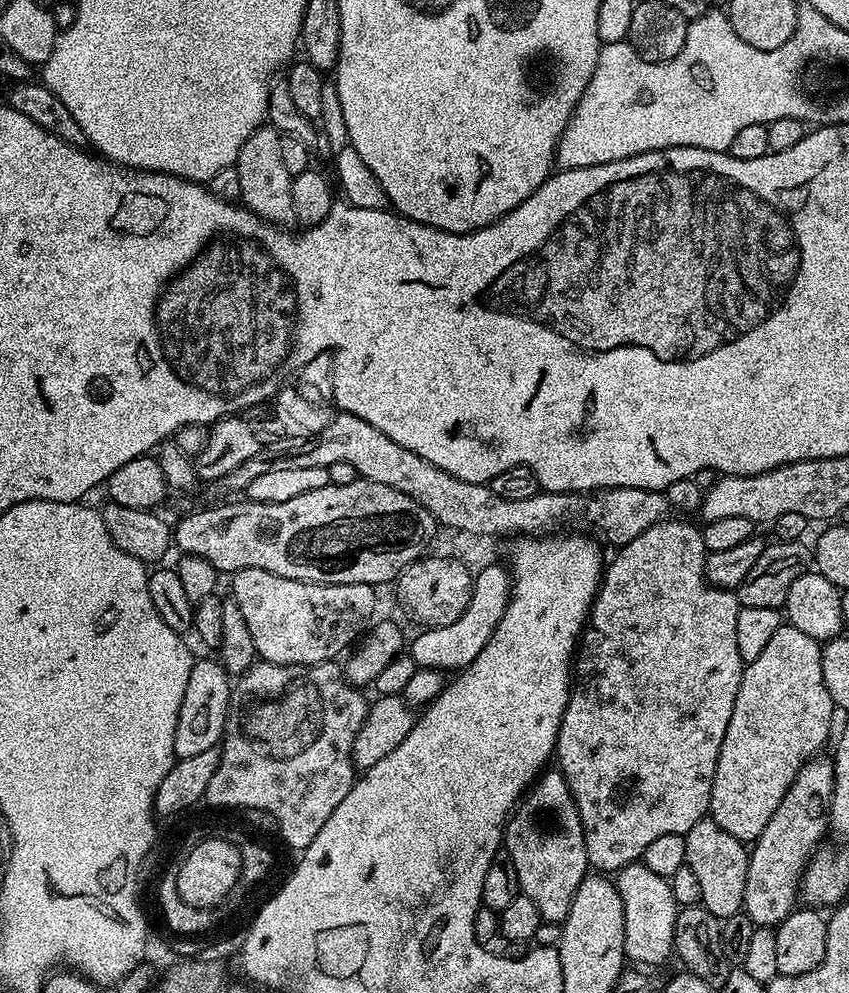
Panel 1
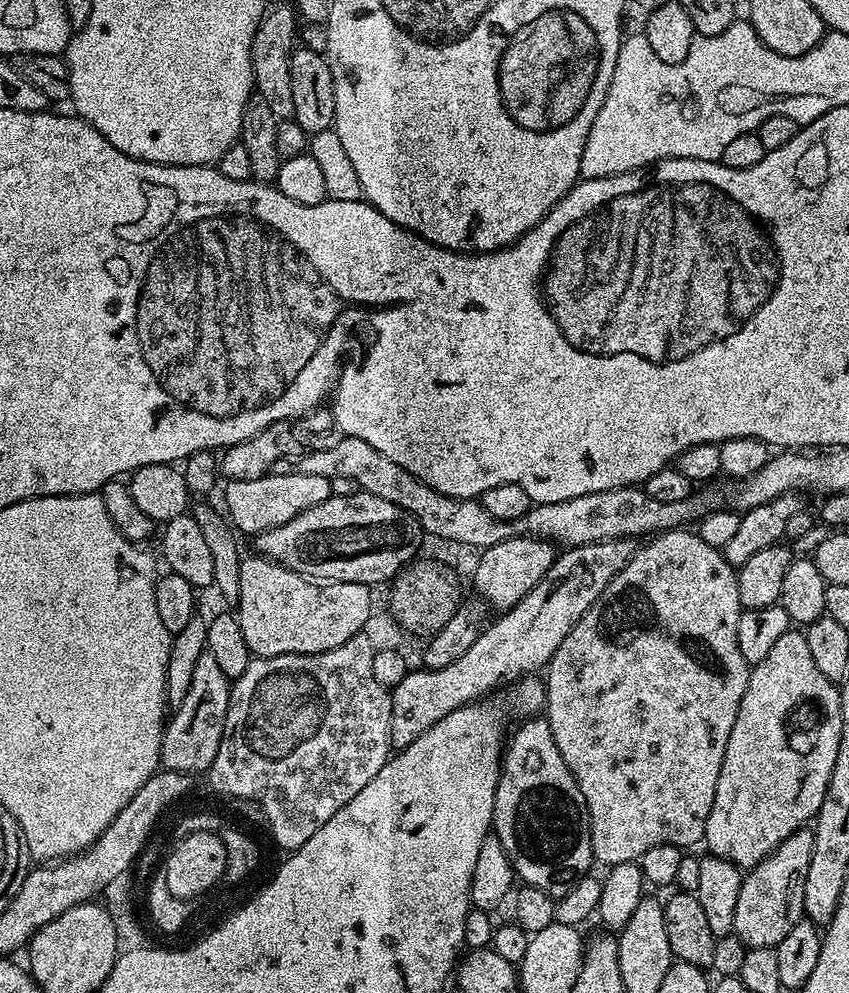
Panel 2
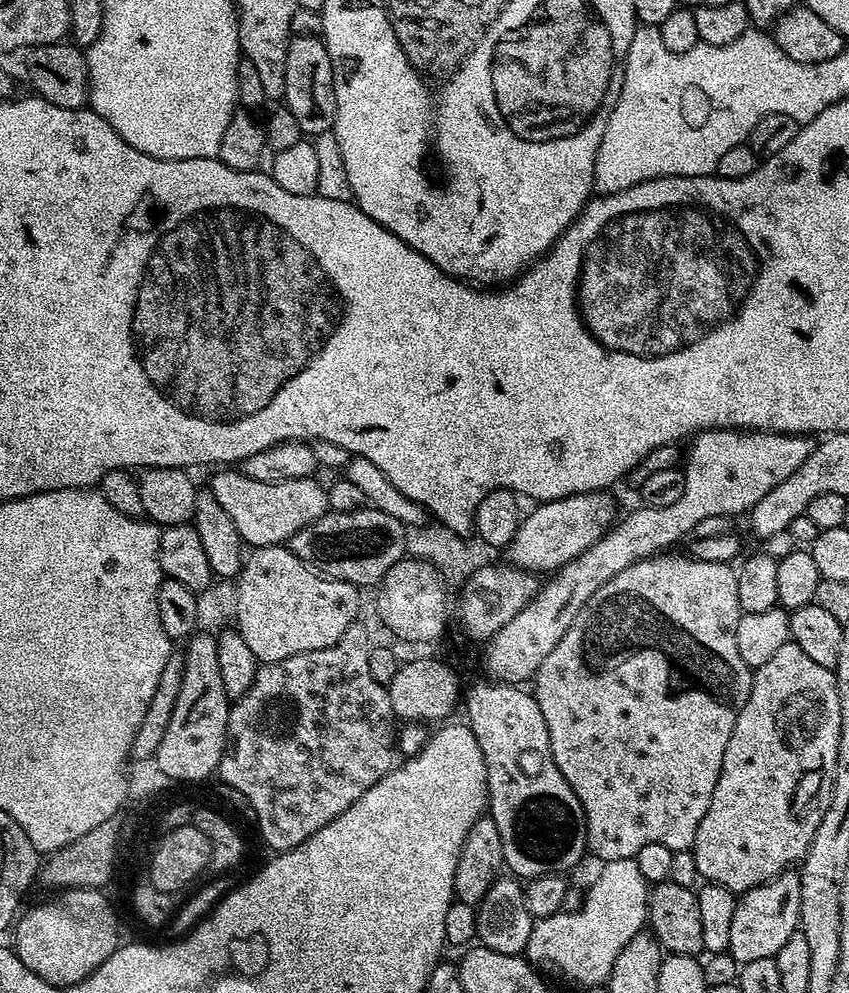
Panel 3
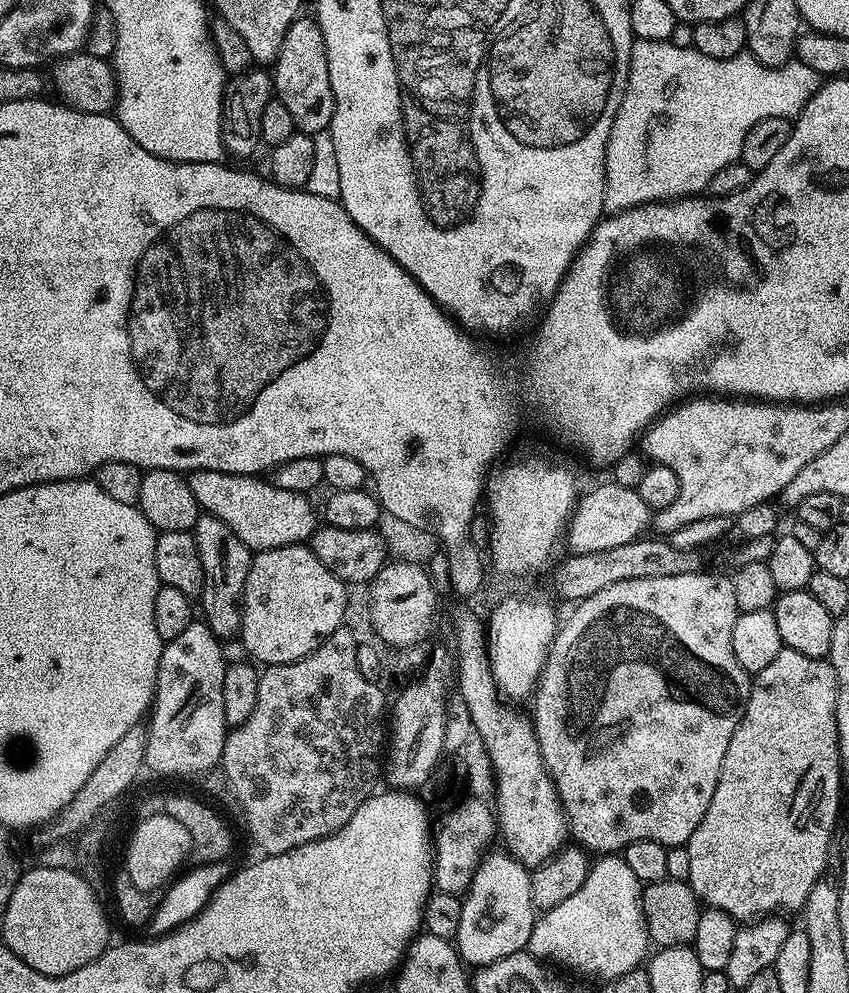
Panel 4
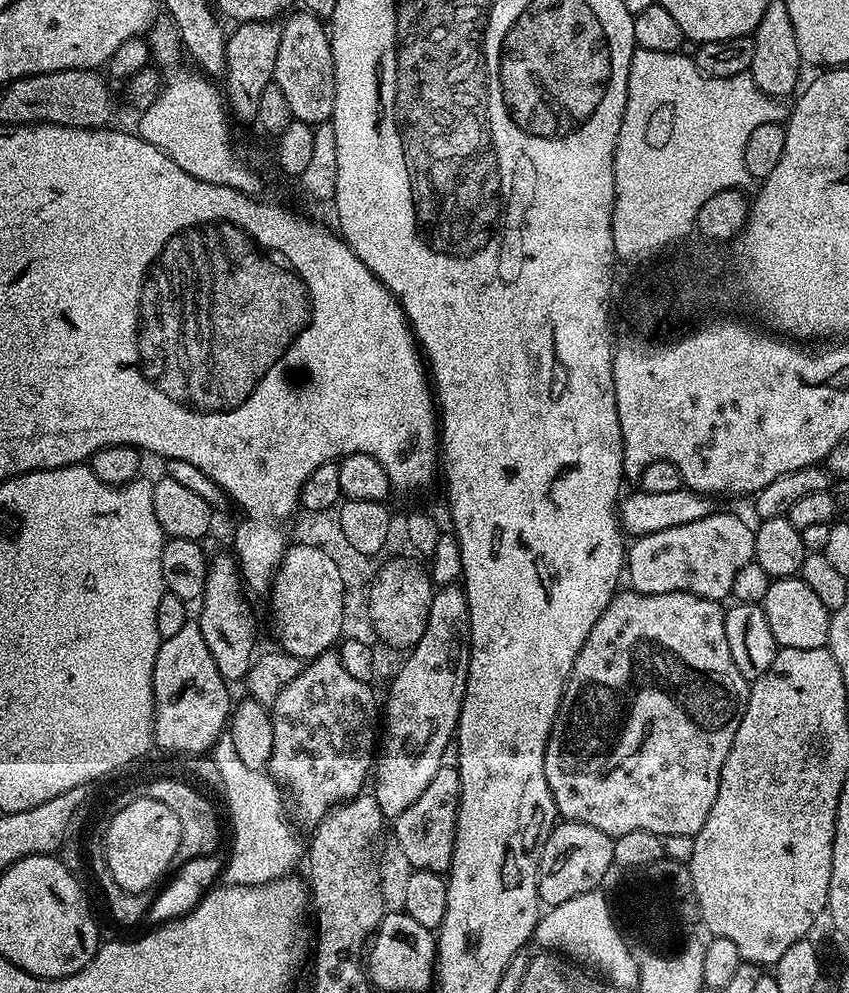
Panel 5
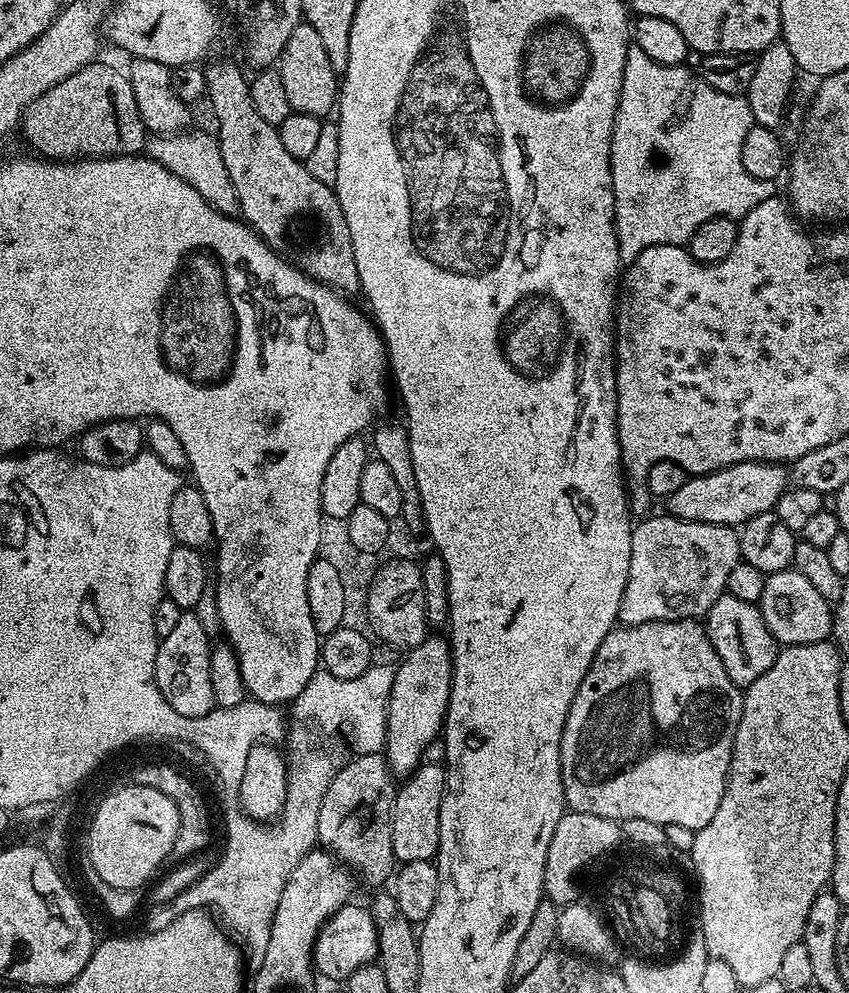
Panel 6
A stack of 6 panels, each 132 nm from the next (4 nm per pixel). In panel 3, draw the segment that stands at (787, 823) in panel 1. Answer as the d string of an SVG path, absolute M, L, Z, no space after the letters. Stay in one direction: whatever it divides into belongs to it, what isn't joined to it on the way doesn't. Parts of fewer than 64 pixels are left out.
M789 870L775 876L773 880L767 880L764 884L758 885L757 888L750 889L737 899L734 919L730 921L730 946L727 951L735 958L737 965L754 962L758 958L775 957L778 950L782 950L786 938L790 938L790 934L797 932L799 926L800 878L795 871Z

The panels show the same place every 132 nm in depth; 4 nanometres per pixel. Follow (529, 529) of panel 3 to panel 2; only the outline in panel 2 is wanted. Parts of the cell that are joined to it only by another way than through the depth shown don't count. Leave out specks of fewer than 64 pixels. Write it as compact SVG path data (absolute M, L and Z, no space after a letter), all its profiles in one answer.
M523 534L511 536L483 549L479 553L480 560L478 556L471 573L472 580L476 583L476 592L481 596L479 599L485 605L488 603L490 607L496 608L497 613L507 612L522 598L526 598L526 594L530 594L534 586L538 586L546 570L550 570L550 566L556 561L557 555L557 549L549 541Z

